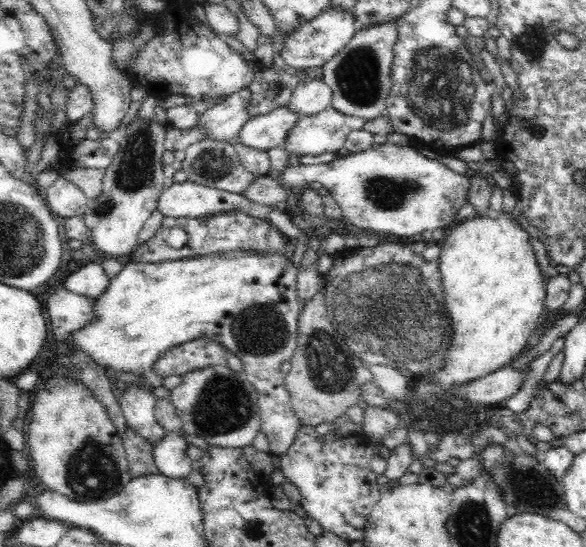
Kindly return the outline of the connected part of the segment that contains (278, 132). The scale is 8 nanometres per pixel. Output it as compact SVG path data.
M280 105L270 113L251 117L239 131L237 137L252 149L268 151L274 147L285 149L285 139L290 130L298 123L297 111L287 105Z

